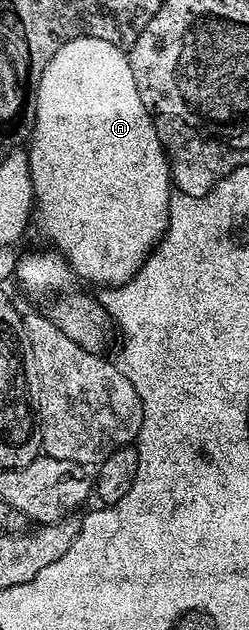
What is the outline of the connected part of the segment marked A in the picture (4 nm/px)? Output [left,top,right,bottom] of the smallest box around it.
[27,36,174,289]

